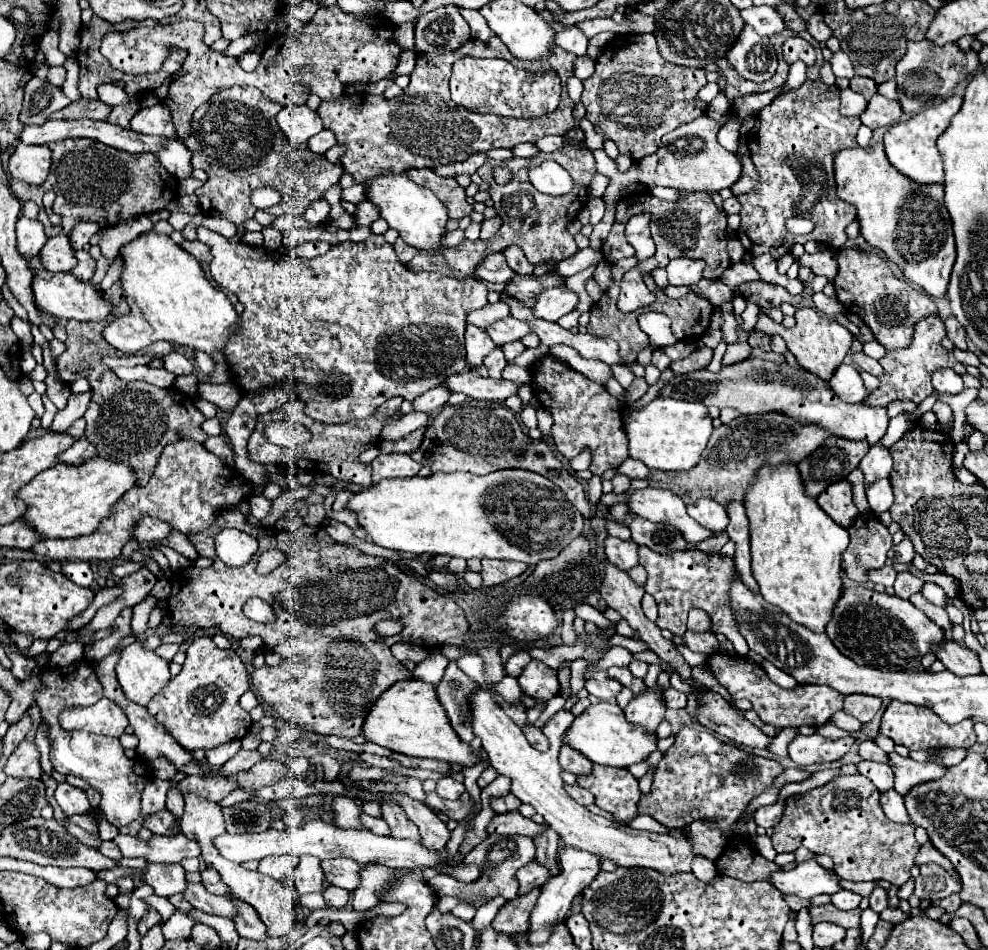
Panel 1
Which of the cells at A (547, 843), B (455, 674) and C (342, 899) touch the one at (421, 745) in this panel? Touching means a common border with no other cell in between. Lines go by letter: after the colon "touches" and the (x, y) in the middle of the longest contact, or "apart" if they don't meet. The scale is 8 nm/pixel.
A: apart
B: touches (448, 719)
C: apart

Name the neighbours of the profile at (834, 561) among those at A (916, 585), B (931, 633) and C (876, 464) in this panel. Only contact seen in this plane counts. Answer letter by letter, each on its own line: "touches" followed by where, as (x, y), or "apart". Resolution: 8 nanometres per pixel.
A: apart
B: touches (832, 609)
C: apart

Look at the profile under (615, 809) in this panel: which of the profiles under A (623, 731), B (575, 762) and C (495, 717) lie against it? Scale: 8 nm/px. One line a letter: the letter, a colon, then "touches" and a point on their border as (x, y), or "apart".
A: touches (609, 766)
B: touches (586, 773)
C: touches (619, 824)

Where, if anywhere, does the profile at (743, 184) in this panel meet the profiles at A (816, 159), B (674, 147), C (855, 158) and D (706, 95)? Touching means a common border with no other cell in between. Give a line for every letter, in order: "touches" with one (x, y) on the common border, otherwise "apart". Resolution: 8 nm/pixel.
A: touches (756, 172)
B: touches (740, 171)
C: apart
D: apart

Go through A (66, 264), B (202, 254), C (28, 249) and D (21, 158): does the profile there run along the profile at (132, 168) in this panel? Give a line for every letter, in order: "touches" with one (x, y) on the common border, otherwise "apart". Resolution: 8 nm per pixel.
A: touches (57, 234)
B: apart
C: touches (43, 227)
D: touches (50, 165)

